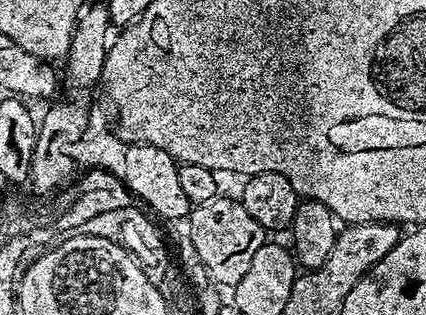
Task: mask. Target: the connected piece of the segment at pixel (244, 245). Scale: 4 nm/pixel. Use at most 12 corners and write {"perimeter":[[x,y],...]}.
{"perimeter":[[239,199],[191,209],[186,224],[217,285],[246,278],[266,230]]}

